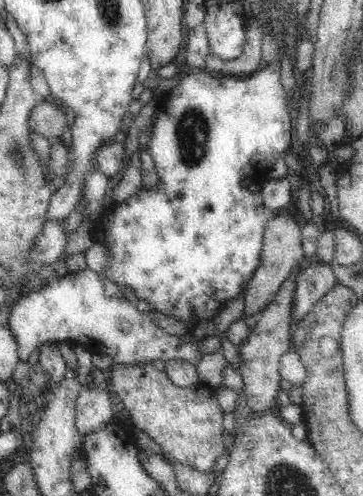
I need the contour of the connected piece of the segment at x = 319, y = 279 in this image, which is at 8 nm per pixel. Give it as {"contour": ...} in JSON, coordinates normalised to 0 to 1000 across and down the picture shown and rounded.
{"contour":[[[851,526],[826,546],[807,591],[807,655],[824,653],[890,599],[928,575],[928,560],[909,532]]]}

